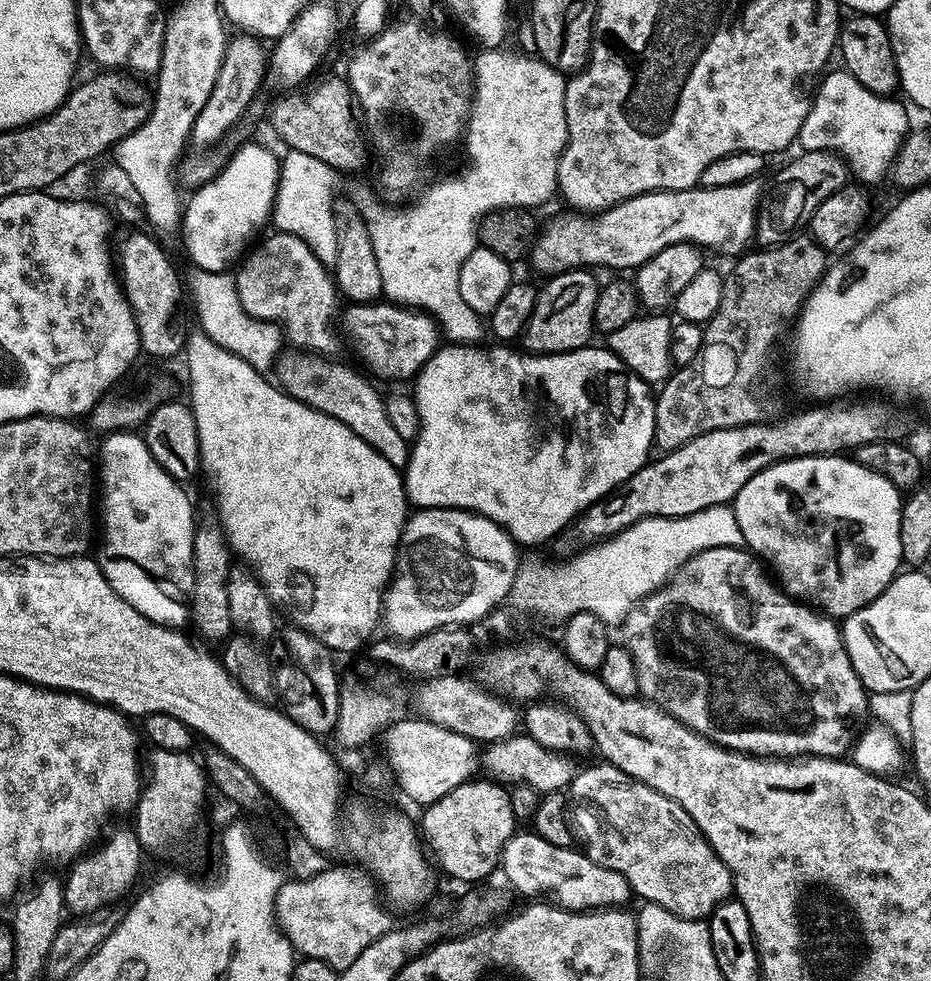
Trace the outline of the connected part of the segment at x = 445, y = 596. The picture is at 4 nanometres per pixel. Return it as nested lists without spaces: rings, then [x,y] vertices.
[[[422,508],[413,511],[404,524],[404,532],[400,535],[400,547],[398,549],[398,563],[394,569],[394,575],[388,581],[384,593],[384,606],[382,609],[382,624],[389,628],[391,635],[399,641],[416,640],[420,636],[428,635],[432,631],[451,628],[453,626],[472,626],[491,614],[497,606],[503,605],[509,599],[512,583],[516,577],[516,569],[519,568],[521,557],[516,556],[518,545],[499,524],[495,524],[490,518],[481,516],[479,512],[469,512],[467,508]]]

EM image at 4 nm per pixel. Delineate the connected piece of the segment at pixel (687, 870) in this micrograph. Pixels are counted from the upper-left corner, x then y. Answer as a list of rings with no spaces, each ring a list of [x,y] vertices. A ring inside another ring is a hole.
[[[599,763],[592,768],[600,783],[592,800],[596,803],[596,820],[612,841],[594,841],[586,848],[588,857],[622,874],[641,901],[666,906],[666,910],[687,920],[711,916],[723,900],[733,895],[732,875],[722,858],[714,854],[694,818],[666,794],[617,772],[610,763]]]

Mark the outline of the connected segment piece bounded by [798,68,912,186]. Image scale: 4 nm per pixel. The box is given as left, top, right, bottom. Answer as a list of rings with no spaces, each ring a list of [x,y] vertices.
[[[844,68],[831,69],[824,79],[800,127],[799,147],[803,151],[830,149],[839,152],[847,161],[851,175],[863,185],[871,186],[887,175],[908,135],[911,126],[908,112],[900,102],[892,102],[864,88],[855,76]]]

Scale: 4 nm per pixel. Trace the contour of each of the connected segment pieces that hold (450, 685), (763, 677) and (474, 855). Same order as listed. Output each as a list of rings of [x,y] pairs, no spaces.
[[[447,674],[425,679],[424,685],[414,692],[415,703],[420,703],[419,715],[438,726],[454,730],[454,734],[462,734],[477,742],[505,740],[517,735],[522,724],[521,709],[516,709],[519,707],[513,701],[485,688],[475,679],[467,680],[466,676]]]
[[[713,546],[697,551],[693,555],[697,556],[689,562],[688,569],[673,584],[672,581],[665,583],[664,587],[645,596],[625,618],[622,631],[628,639],[624,639],[626,647],[631,651],[636,662],[640,692],[647,699],[666,709],[671,716],[678,718],[678,722],[682,722],[690,730],[735,752],[746,752],[749,756],[769,758],[843,757],[853,747],[854,737],[861,725],[865,723],[864,715],[869,715],[870,692],[864,687],[864,681],[856,671],[856,665],[848,655],[841,625],[824,612],[788,596],[778,587],[777,581],[772,576],[770,578],[764,573],[765,565],[751,551],[743,547],[740,547],[741,549],[720,547]]]
[[[491,778],[480,779],[470,779],[438,798],[438,802],[427,805],[423,809],[424,817],[418,820],[418,832],[425,849],[434,860],[436,855],[446,875],[470,884],[466,886],[478,885],[479,880],[501,867],[506,842],[518,831],[509,789]]]

